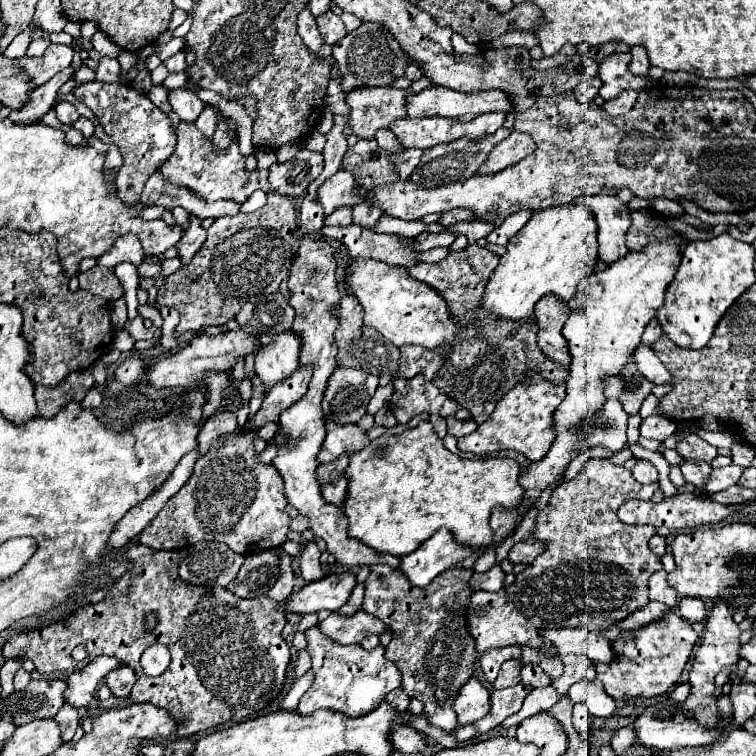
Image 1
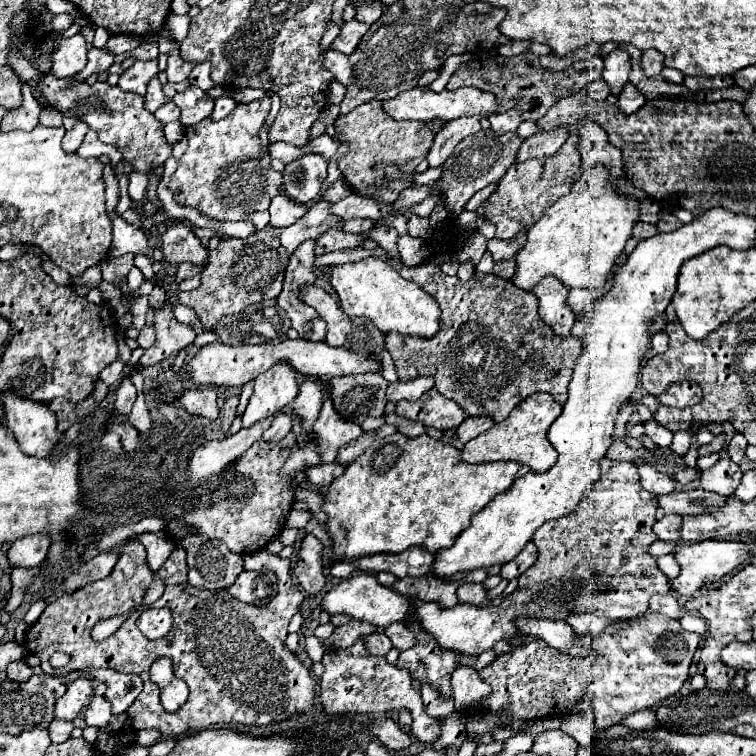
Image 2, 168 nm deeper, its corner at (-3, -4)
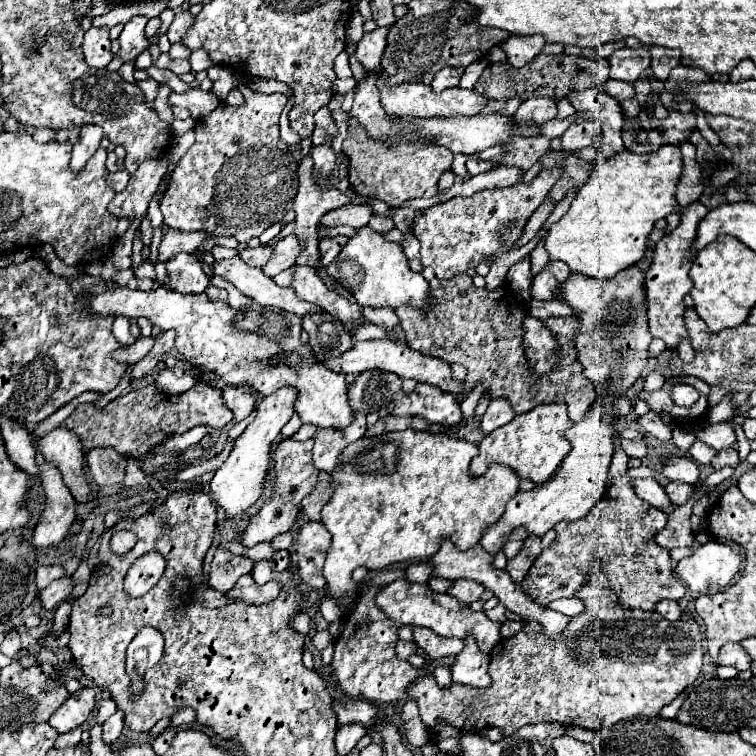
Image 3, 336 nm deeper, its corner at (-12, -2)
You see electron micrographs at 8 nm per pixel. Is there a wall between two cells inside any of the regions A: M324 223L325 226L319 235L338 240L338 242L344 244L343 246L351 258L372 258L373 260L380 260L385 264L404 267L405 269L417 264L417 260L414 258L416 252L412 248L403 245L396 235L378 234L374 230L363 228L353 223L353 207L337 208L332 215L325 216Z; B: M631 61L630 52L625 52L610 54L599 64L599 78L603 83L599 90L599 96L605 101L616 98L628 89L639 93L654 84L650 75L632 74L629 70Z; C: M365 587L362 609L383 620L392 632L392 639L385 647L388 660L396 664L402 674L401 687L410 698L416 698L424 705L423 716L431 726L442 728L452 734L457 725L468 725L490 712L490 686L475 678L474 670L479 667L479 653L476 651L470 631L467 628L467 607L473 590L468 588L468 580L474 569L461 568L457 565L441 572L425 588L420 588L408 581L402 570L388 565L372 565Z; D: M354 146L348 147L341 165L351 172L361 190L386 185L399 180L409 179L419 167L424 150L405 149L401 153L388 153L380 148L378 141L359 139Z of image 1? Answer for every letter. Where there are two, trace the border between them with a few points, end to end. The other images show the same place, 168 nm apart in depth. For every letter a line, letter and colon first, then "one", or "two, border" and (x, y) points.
A: two, border (352, 223), (346, 226), (325, 226)
B: one
C: two, border (473, 675), (457, 690), (451, 703), (457, 724)
D: two, border (389, 153), (388, 156), (399, 179)

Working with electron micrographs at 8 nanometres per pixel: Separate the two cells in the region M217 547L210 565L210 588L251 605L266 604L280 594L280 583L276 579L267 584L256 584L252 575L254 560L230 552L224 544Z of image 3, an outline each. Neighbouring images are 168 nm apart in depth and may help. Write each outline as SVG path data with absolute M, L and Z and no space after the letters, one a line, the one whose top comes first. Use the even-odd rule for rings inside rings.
M224 544L217 547L210 565L208 585L216 592L226 594L242 576L252 574L255 563L247 556L230 552Z
M245 574L225 595L231 599L244 601L245 604L259 605L271 602L280 592L280 583L276 582L276 579L272 579L267 584L258 585L252 574Z

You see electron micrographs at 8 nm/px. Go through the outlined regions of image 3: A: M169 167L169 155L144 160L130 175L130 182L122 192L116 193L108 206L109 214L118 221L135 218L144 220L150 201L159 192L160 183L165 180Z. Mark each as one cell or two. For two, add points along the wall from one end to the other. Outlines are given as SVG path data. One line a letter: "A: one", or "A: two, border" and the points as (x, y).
A: one

